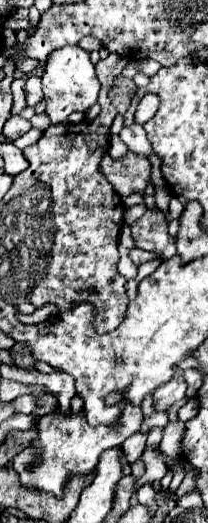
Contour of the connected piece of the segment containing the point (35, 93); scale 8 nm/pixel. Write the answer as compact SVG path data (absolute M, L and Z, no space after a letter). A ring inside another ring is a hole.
M29 77L23 89L25 89L25 99L27 99L27 105L35 107L35 105L37 105L37 103L43 99L41 79L39 79L39 77Z

